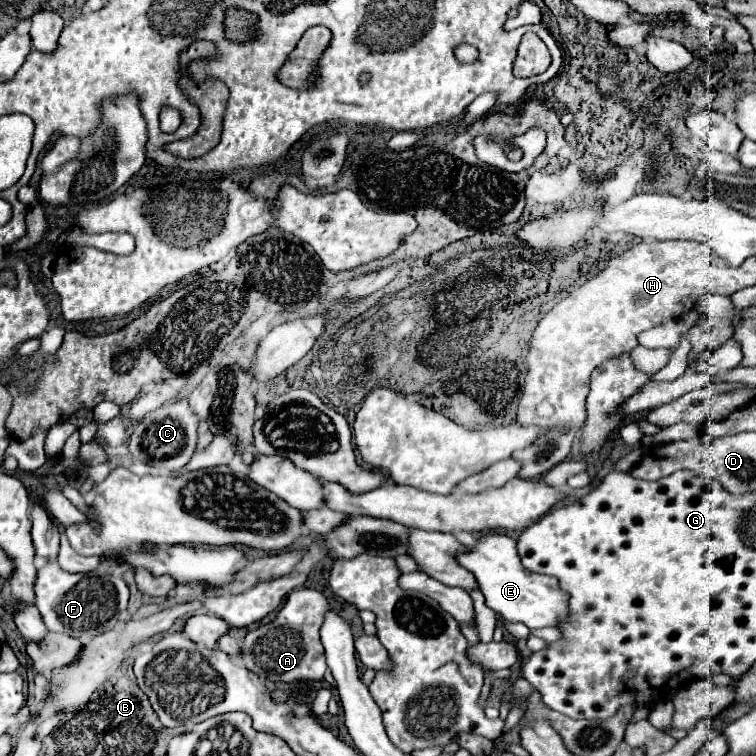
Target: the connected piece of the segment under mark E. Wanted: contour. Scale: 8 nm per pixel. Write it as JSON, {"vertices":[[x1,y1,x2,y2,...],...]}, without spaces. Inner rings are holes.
{"vertices":[[484,534,472,552,460,554,458,560,476,576,486,604,506,622,522,622,528,628,544,628,558,626,568,616,568,594,560,590,558,578,526,570,520,562,514,538,508,538,506,534]]}

